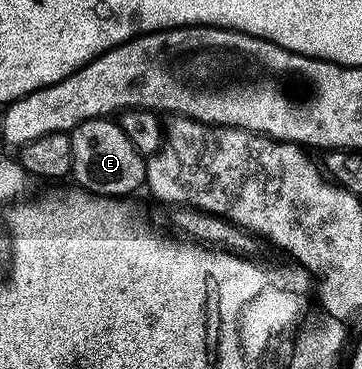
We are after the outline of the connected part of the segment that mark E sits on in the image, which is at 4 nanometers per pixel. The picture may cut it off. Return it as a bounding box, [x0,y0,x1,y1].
[71,119,148,199]

